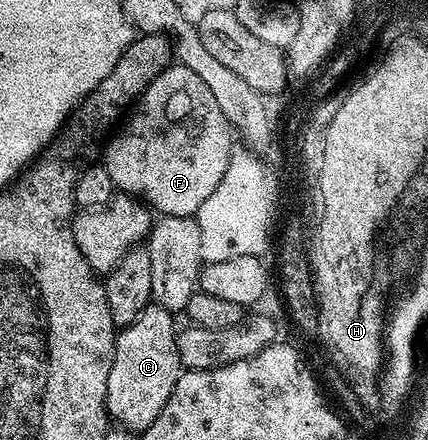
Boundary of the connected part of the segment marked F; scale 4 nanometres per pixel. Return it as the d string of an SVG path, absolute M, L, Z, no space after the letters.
M172 65L166 67L164 71L151 82L149 89L145 89L142 99L139 100L134 110L126 116L125 122L118 128L117 133L112 134L110 138L108 138L101 156L101 166L107 170L109 177L113 177L116 188L118 188L122 194L130 195L140 201L145 201L146 206L150 208L152 212L158 213L160 216L195 217L198 216L201 205L205 205L205 201L211 197L213 189L217 189L221 185L221 177L225 177L225 169L229 169L229 157L233 150L233 142L231 143L231 139L233 140L233 128L231 124L227 122L225 113L221 113L221 108L217 106L217 100L213 98L213 92L205 86L205 81L201 81L201 77L197 77L197 73L193 73L193 69Z

